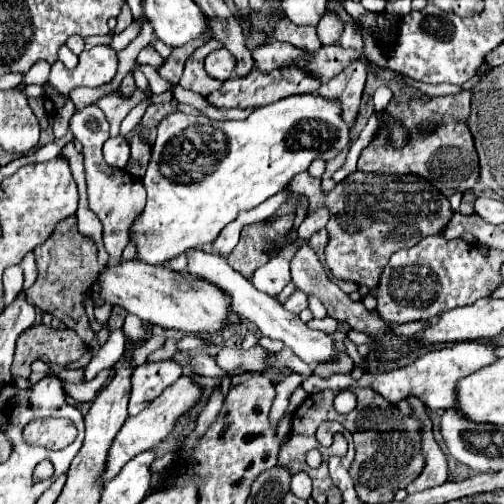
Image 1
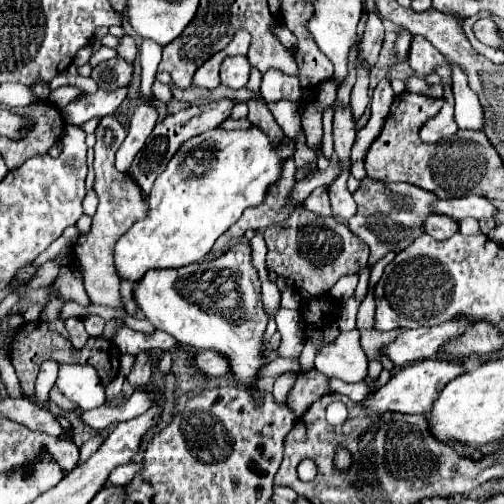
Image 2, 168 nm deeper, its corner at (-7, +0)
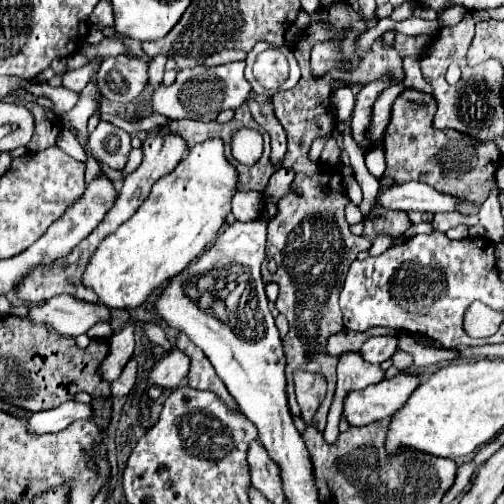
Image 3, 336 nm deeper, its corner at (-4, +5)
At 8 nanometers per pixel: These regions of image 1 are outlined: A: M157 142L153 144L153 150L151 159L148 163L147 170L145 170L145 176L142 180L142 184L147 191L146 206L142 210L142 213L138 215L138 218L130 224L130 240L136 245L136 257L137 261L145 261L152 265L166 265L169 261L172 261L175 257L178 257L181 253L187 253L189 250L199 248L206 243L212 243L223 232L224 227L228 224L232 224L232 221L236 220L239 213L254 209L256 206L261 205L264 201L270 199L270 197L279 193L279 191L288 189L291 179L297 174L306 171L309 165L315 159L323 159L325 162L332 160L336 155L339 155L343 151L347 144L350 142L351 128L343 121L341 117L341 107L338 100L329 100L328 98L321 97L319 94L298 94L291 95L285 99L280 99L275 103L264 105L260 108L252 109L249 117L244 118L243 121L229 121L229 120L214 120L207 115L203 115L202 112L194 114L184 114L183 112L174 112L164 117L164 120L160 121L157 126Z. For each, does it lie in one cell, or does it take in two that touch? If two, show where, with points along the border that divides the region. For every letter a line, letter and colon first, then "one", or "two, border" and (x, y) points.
A: one

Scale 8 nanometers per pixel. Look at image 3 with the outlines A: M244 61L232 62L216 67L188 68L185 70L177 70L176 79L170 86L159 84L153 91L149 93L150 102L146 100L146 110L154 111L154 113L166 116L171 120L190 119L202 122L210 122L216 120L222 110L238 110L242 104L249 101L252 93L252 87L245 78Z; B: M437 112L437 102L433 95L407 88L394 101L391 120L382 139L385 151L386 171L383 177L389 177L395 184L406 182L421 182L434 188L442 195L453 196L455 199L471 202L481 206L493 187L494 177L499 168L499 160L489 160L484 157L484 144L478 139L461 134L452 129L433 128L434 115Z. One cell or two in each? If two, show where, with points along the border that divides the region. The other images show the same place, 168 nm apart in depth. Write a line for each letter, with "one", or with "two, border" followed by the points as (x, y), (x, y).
A: one
B: one

